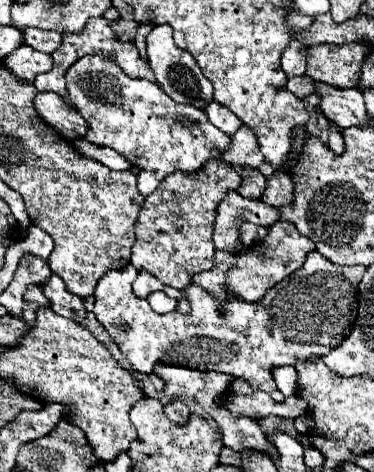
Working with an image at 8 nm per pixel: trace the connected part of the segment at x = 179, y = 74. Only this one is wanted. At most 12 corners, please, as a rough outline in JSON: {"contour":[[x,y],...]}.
{"contour":[[168,24],[146,36],[156,82],[176,102],[206,108],[212,92],[194,56]]}

